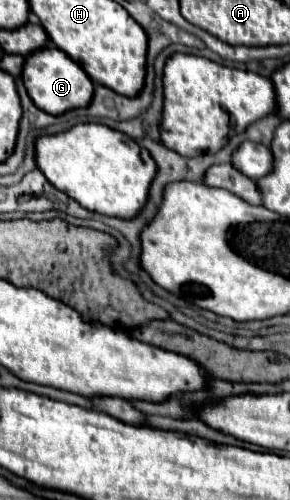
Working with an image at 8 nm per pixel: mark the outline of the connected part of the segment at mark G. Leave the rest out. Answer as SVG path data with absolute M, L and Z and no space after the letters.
M47 45L41 51L27 57L27 63L23 69L23 83L31 99L37 103L37 107L41 107L41 111L51 115L61 115L77 107L87 107L95 91L91 77L55 45Z

